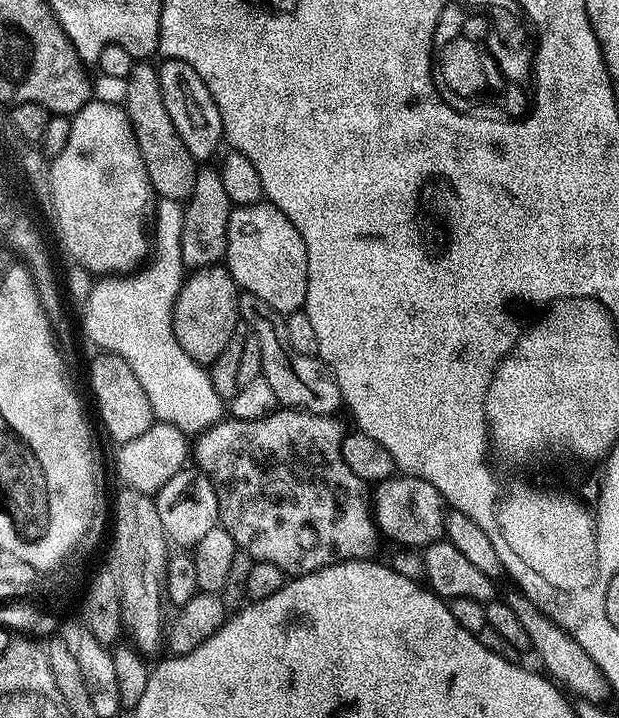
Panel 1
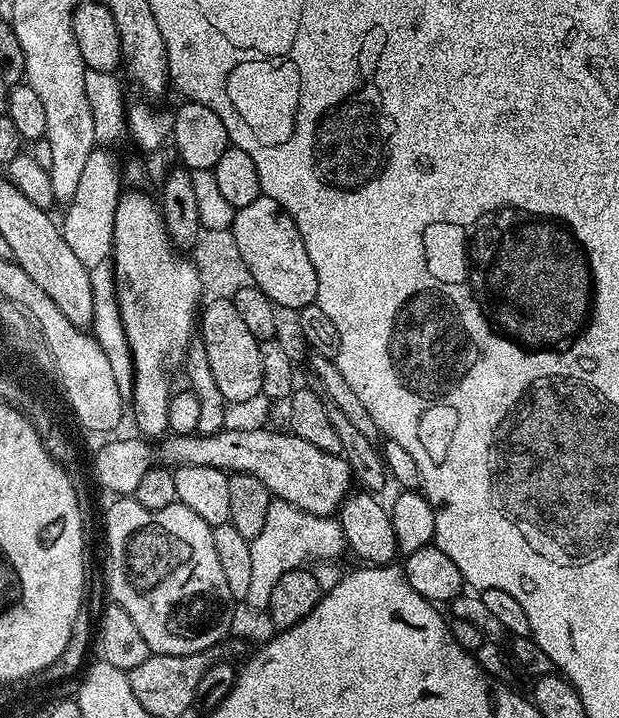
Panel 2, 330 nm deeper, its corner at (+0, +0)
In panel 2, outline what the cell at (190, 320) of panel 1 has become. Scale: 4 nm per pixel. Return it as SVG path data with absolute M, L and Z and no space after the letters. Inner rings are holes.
M209 299L203 305L198 316L198 338L206 346L206 358L210 362L210 370L214 373L214 379L218 382L218 390L222 390L222 398L228 403L243 402L248 398L262 393L262 354L260 353L260 341L250 334L246 327L246 321L242 314L238 314L238 306L234 306L231 299Z

